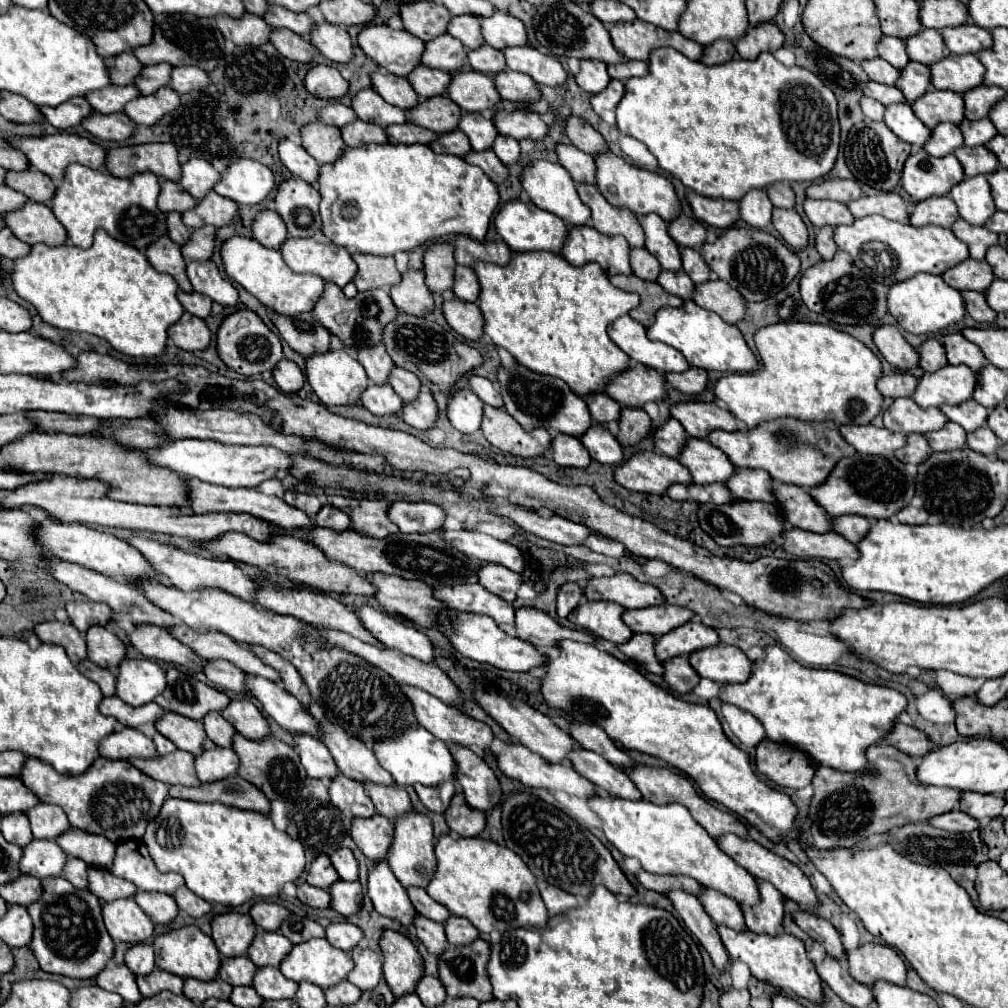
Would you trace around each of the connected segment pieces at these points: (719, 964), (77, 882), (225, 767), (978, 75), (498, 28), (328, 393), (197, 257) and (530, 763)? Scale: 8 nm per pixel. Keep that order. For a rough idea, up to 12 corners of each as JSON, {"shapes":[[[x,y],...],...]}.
{"shapes":[[[666,893],[686,927],[726,971],[730,955],[698,897]],[[70,857],[62,877],[88,889],[88,865]],[[216,747],[196,757],[202,783],[236,775],[234,749]],[[946,55],[932,71],[936,89],[964,95],[986,69],[974,55]],[[496,11],[480,19],[486,43],[498,51],[528,45],[524,23]],[[346,351],[306,359],[306,379],[324,405],[352,405],[368,389]],[[214,225],[194,229],[182,247],[186,261],[210,261]],[[520,743],[496,753],[506,777],[528,789],[598,795],[570,763],[548,763]]]}

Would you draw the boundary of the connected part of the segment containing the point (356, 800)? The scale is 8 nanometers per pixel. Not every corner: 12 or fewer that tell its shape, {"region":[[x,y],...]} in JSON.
{"region":[[328,783],[332,803],[350,817],[376,813],[362,783]]}

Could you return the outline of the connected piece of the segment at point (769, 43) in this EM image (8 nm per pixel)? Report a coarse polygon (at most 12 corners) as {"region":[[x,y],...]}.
{"region":[[774,23],[750,29],[736,41],[742,59],[774,53],[786,41]]}

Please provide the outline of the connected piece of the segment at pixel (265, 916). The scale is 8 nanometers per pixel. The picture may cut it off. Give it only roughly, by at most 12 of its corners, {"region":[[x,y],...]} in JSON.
{"region":[[260,901],[250,917],[264,931],[278,931],[290,911],[278,903]]}

